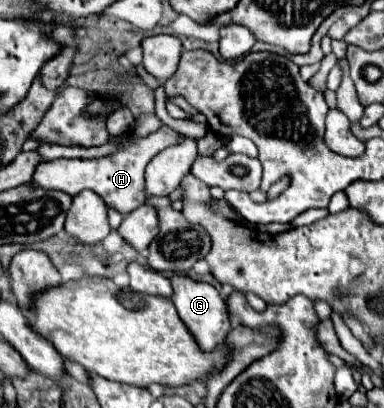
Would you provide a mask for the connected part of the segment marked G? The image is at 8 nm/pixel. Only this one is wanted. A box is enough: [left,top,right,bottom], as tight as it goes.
[171,276,231,352]

